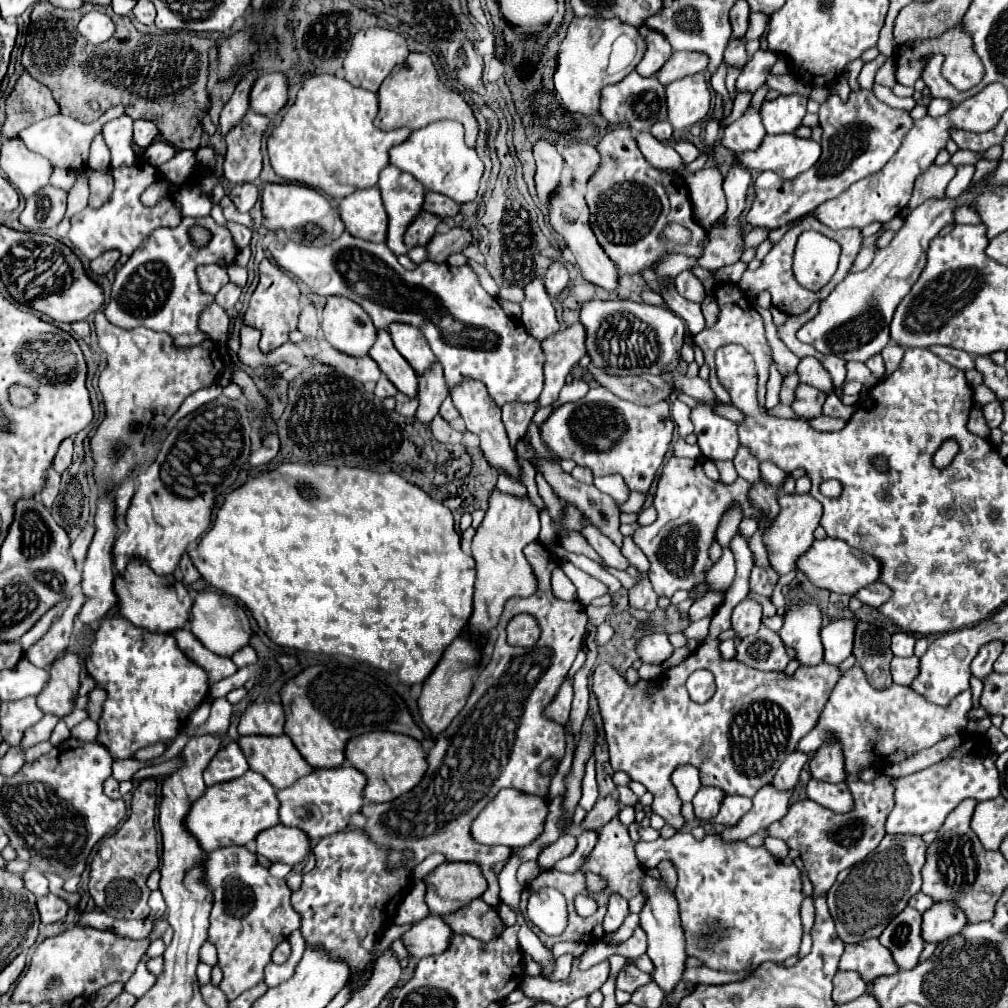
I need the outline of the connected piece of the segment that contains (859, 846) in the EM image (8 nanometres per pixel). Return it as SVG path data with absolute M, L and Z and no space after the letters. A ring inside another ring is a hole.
M881 774L871 782L863 782L863 780L849 782L851 794L855 798L855 810L849 812L847 816L831 816L829 808L807 798L791 804L787 816L769 826L771 836L785 840L789 848L799 850L801 860L805 862L809 878L815 886L815 894L827 892L841 870L855 866L879 846L879 842L885 836L885 828L883 828L885 820L893 810L893 792L895 792L893 782L895 778L887 774ZM845 830L849 830L851 834L843 836Z

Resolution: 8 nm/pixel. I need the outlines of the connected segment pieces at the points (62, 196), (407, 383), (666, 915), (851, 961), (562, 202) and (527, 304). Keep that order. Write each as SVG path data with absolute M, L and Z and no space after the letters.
M47 184L27 200L27 206L21 212L19 222L33 232L49 230L63 220L65 208L67 208L67 192Z
M379 330L379 338L371 348L369 356L379 364L381 372L391 380L391 384L409 398L417 396L417 372L405 364L405 358L397 352L387 330Z
M645 874L645 880L641 882L641 890L647 896L647 902L643 906L643 910L639 912L641 916L641 928L647 934L647 956L651 958L655 970L653 970L653 980L657 982L657 986L669 994L677 988L677 984L683 980L683 972L685 972L685 962L687 962L687 952L685 952L685 936L683 930L679 926L679 912L677 912L677 900L675 896L667 890L665 882L655 882L651 876Z
M877 938L863 940L861 944L847 944L839 968L859 972L867 984L881 976L891 976L897 972L891 952L885 946L881 946Z
M571 182L561 184L561 188L557 188L557 192L553 194L553 200L549 200L549 222L551 222L553 230L565 238L565 242L567 242L569 250L573 252L575 262L581 270L581 276L587 282L591 282L595 286L601 286L609 292L619 286L619 270L613 264L613 260L605 254L605 250L599 246L595 234L591 232L591 228L589 228L589 210L587 210L585 198L573 188Z
M533 278L529 284L525 284L523 292L525 300L521 302L521 324L525 330L537 340L543 340L545 336L551 336L555 330L559 330L561 326L555 318L555 308L543 286L543 280Z

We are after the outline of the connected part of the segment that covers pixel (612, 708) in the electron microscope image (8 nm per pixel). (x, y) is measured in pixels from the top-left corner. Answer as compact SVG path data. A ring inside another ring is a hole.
M735 534L729 548L735 556L737 574L727 590L725 602L711 620L705 644L683 664L669 670L651 696L647 694L645 680L629 686L617 670L593 670L593 692L599 700L613 770L623 770L631 780L641 782L647 792L653 794L651 810L675 830L685 826L681 800L671 782L671 774L677 766L693 764L699 770L702 785L753 798L761 786L773 780L781 760L785 760L785 756L797 748L799 740L817 724L831 690L845 674L839 666L821 662L817 668L797 668L797 672L787 678L783 672L747 668L735 658L721 660L717 634L729 630L729 612L747 596L749 572L753 568L745 536ZM697 668L713 672L717 684L717 692L705 704L693 702L685 688L689 674Z

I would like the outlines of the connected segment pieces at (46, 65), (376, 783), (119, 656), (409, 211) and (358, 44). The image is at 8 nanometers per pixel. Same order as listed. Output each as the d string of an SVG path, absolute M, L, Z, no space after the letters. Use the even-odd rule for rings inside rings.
M49 2L35 4L29 24L31 42L23 48L23 68L41 84L49 86L61 114L87 122L89 102L97 100L101 112L115 104L129 106L133 120L143 118L157 122L161 136L175 148L197 150L203 130L195 122L195 114L209 108L205 94L209 78L209 40L187 32L141 34L131 20L113 14L111 6L83 6L79 10L55 8ZM91 10L103 10L115 22L115 38L93 46L79 32L77 22Z
M369 732L355 736L345 746L345 760L367 776L363 798L369 802L391 802L411 790L425 774L423 748L415 738L393 732Z
M107 616L101 620L91 654L85 658L85 668L97 682L97 688L107 692L107 700L103 702L103 712L97 722L97 740L109 750L113 760L129 760L139 748L159 740L173 740L187 722L187 716L205 700L209 690L207 672L177 648L177 642L171 634L153 634L145 628L133 626L121 616Z
M391 164L381 170L377 188L383 196L383 206L389 216L385 244L389 244L389 250L395 256L407 254L407 248L403 244L403 232L409 226L409 220L413 220L413 216L417 216L417 212L421 210L425 188L411 174Z
M385 28L361 30L353 36L353 44L347 50L347 56L345 56L345 62L343 62L345 80L351 82L353 86L365 88L369 92L377 92L381 82L389 76L389 72L397 64L401 64L407 56L409 56L409 48L407 48L407 42L401 34L397 34L393 30L385 30Z

